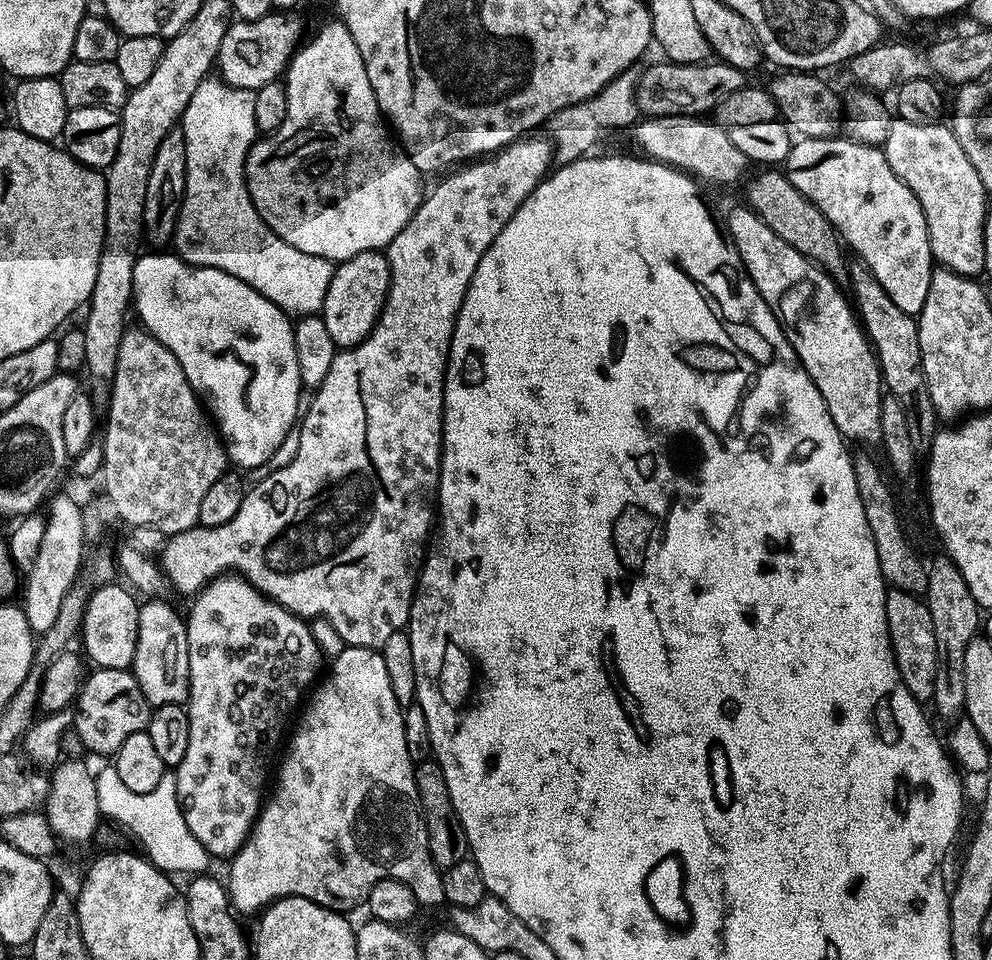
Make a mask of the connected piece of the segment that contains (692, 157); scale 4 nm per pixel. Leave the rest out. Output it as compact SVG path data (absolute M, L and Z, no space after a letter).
M650 116L641 119L630 133L641 148L639 151L649 160L668 164L701 181L709 180L712 184L732 184L740 179L743 181L749 171L747 168L750 168L746 154L742 154L742 150L730 142L727 131L721 125L715 122L707 124L706 121L695 116Z

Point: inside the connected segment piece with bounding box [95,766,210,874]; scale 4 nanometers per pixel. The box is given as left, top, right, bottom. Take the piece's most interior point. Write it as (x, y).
(155, 820)

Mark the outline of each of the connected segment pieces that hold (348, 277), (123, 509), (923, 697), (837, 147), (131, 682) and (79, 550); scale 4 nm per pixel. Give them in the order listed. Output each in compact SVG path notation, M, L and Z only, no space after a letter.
M380 250L354 254L354 258L341 260L333 267L322 317L337 349L355 348L371 334L372 327L384 311L391 281L392 271L388 265L388 257Z
M129 327L124 333L118 346L116 373L110 381L108 425L102 428L104 488L108 491L113 510L126 523L137 524L140 528L157 528L163 534L175 534L200 524L198 506L202 506L202 497L224 475L230 461L221 437L214 431L198 399L198 393L188 384L186 374L182 374L178 358L174 358L174 354L170 354L170 350L166 350L166 346L145 332L143 327L135 327Z
M892 588L885 595L884 605L898 674L906 690L910 690L914 699L921 702L931 701L936 673L936 643L934 642L934 622L930 622L927 603L915 592L904 592L901 588Z
M800 138L788 151L786 175L822 210L841 241L860 255L857 257L878 278L894 306L919 317L934 271L928 227L918 198L890 170L883 151L847 138Z
M96 668L87 673L80 695L74 701L74 732L80 735L80 740L92 752L100 756L111 757L130 738L130 734L138 734L148 727L148 719L152 716L153 705L142 694L136 677L126 668Z
M66 494L54 497L46 509L42 541L34 564L25 577L26 588L22 590L22 607L33 633L42 634L54 624L58 610L61 609L62 598L77 581L84 560L82 554L86 548L84 536L81 503Z

